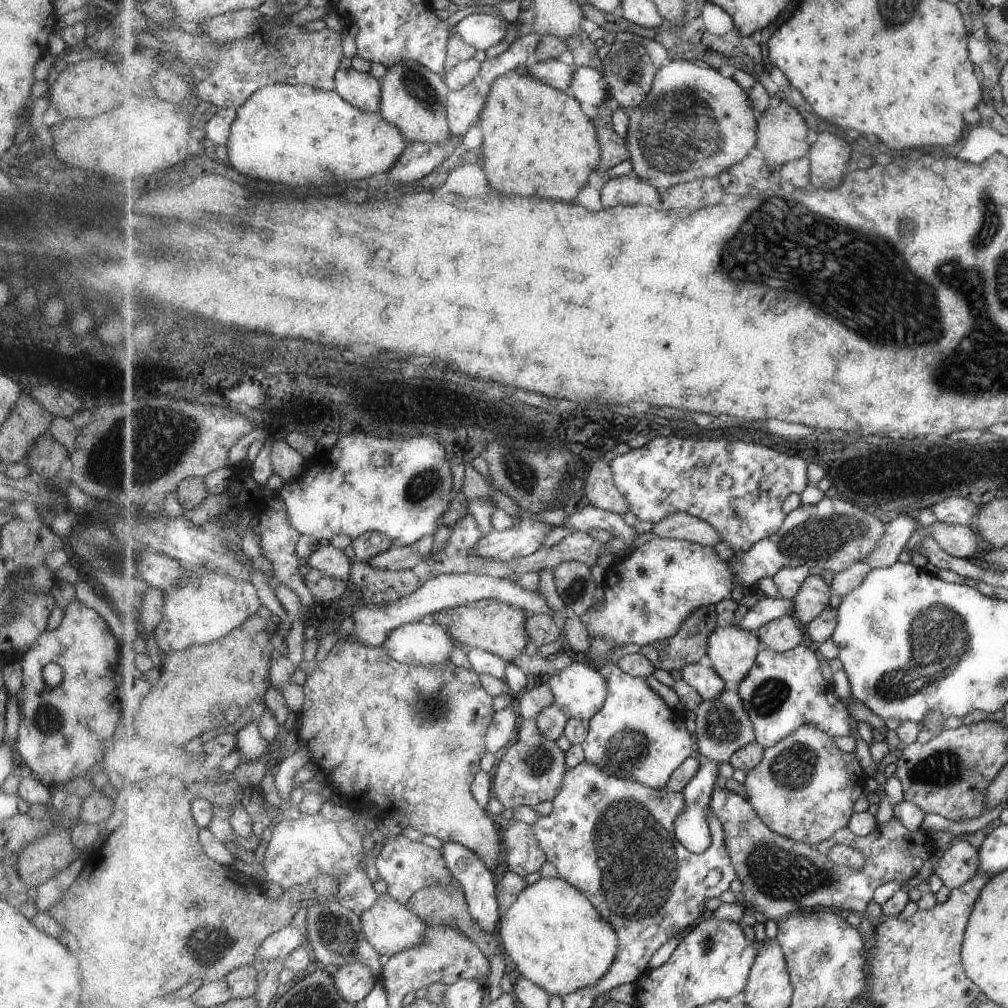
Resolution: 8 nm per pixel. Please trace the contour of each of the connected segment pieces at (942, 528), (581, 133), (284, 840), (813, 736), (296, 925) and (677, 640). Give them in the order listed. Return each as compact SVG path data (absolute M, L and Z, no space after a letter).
M935 521L930 536L951 556L974 560L980 554L979 540L971 527Z
M528 64L509 70L494 80L483 112L480 126L484 142L485 172L489 184L503 194L543 196L567 203L575 203L581 190L587 186L589 176L597 171L601 146L591 119L581 110L581 102L573 94L568 95L555 86L535 78L529 72Z
M304 815L298 819L284 819L272 829L272 839L264 852L263 868L265 880L275 883L285 890L293 890L295 886L307 884L319 876L335 876L339 880L339 892L334 899L344 908L356 912L360 916L371 910L380 898L375 883L369 876L361 862L363 854L363 840L361 831L352 818L332 821L318 815Z
M803 725L775 746L766 748L763 762L746 773L743 785L748 801L773 832L797 842L819 844L848 826L855 802L865 797L869 778L855 752L839 750L833 736L820 727Z
M300 918L294 920L289 926L281 928L279 932L270 934L257 950L257 957L263 960L282 960L289 956L293 950L307 945L306 930Z
M704 606L693 612L681 630L655 646L648 644L640 647L643 653L657 670L682 670L687 664L699 662L707 655L709 637L717 629L717 609L715 606Z

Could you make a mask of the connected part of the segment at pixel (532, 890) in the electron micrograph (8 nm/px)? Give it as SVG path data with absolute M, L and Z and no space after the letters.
M541 877L525 888L517 902L502 913L497 935L523 977L551 996L563 998L581 988L595 986L609 974L621 950L612 923L605 920L586 894L561 877Z

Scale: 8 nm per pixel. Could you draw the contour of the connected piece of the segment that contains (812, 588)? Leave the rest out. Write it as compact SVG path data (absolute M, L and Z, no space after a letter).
M811 575L805 581L803 588L793 599L794 616L803 627L819 618L827 608L831 608L829 598L833 595L833 588L830 587L831 584L827 584L820 575Z

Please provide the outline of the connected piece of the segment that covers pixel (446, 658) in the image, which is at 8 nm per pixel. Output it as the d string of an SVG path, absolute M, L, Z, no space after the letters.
M439 623L403 624L383 643L386 658L408 665L431 666L451 662L451 652L458 643Z

